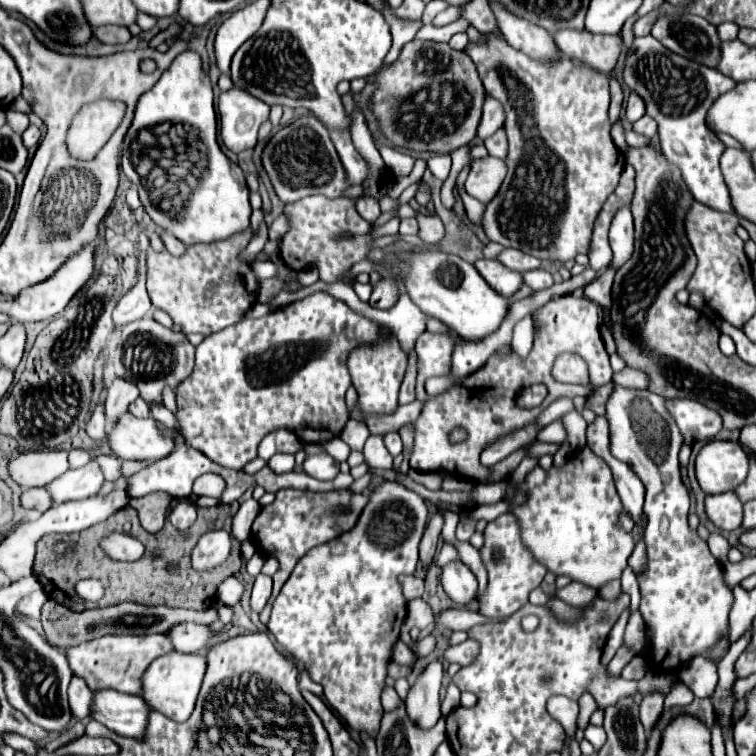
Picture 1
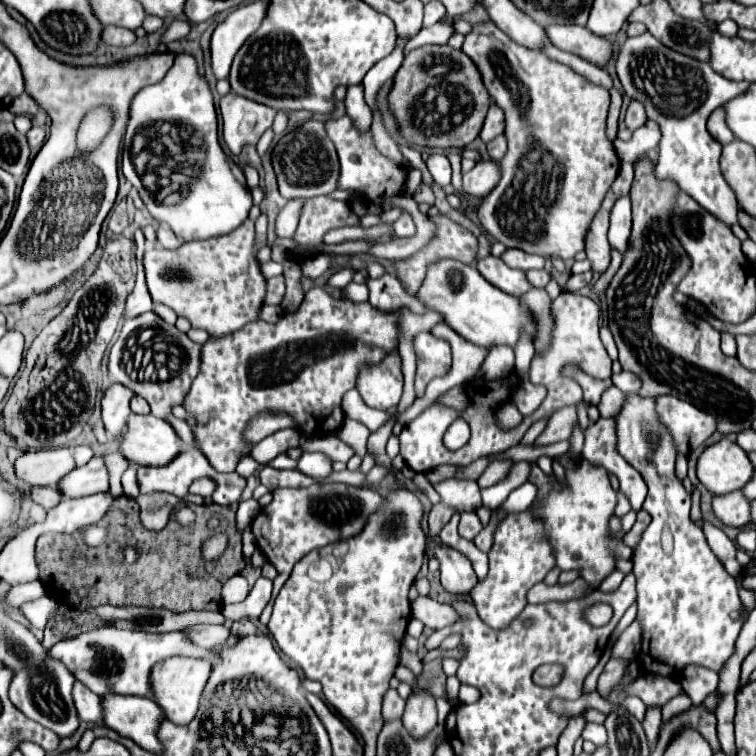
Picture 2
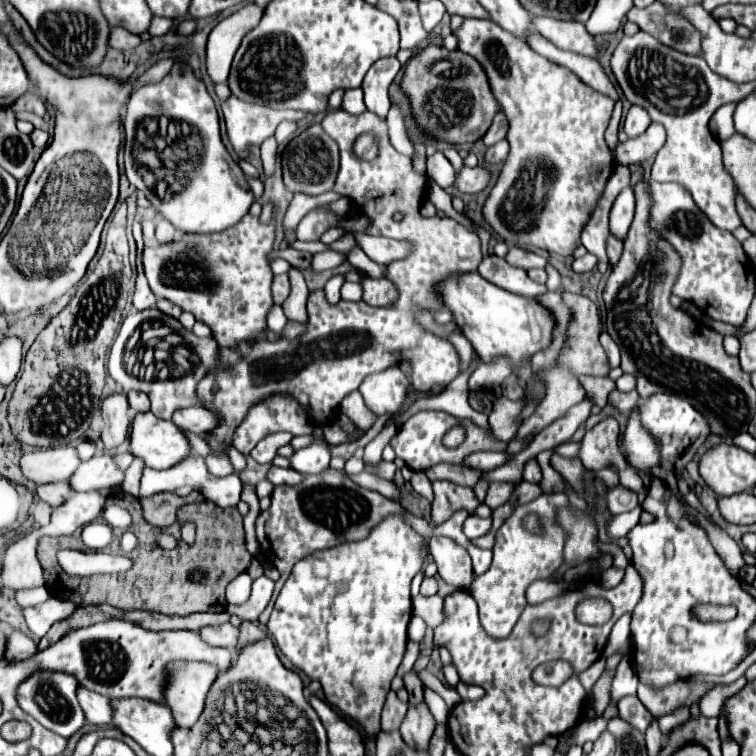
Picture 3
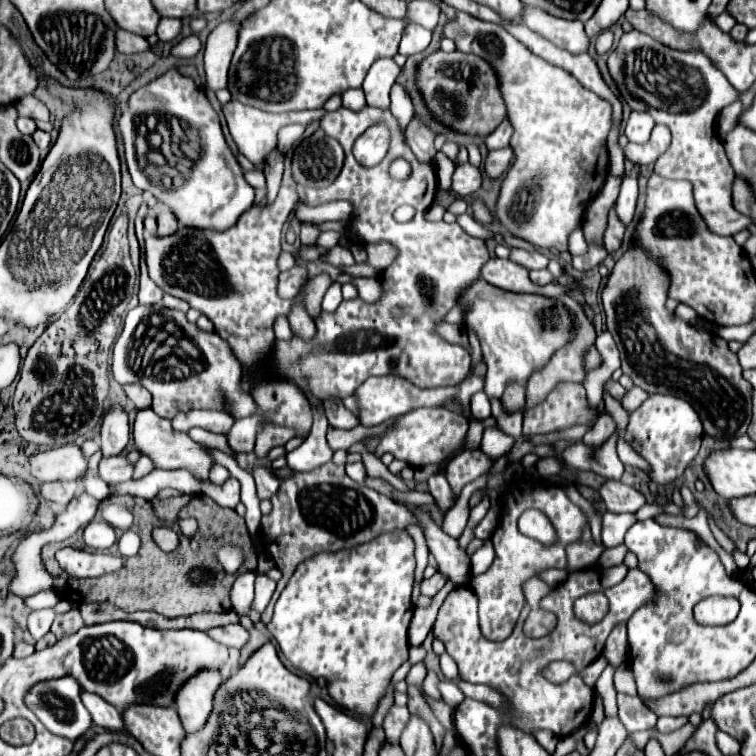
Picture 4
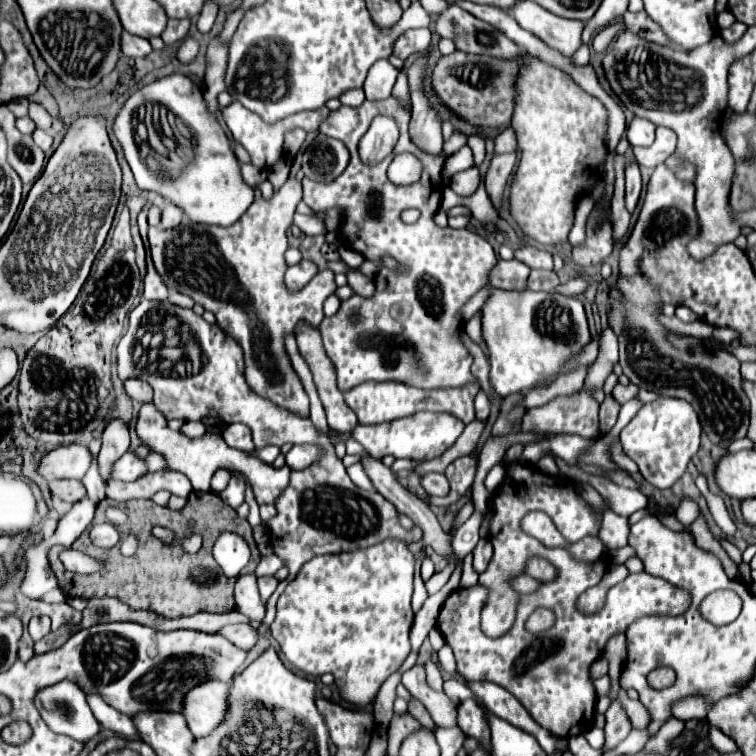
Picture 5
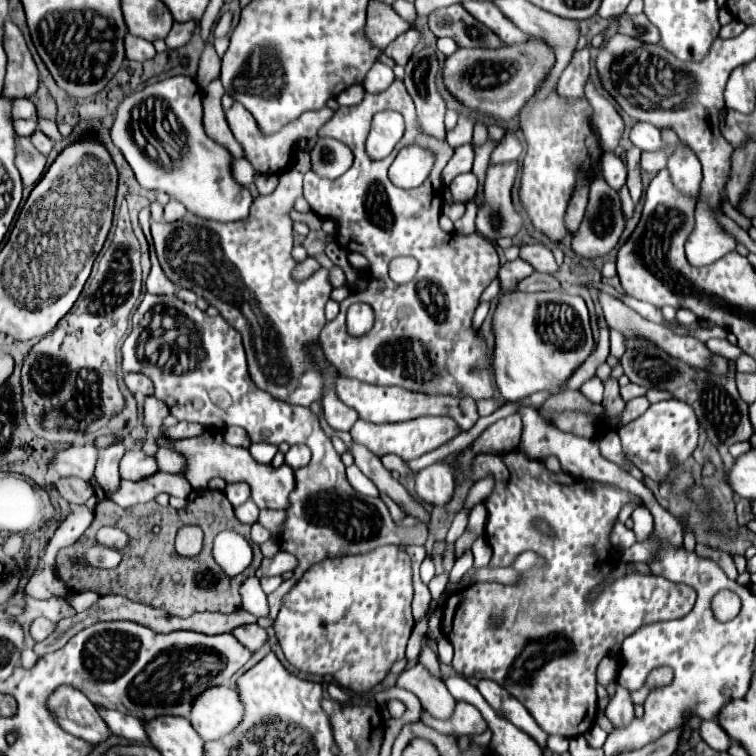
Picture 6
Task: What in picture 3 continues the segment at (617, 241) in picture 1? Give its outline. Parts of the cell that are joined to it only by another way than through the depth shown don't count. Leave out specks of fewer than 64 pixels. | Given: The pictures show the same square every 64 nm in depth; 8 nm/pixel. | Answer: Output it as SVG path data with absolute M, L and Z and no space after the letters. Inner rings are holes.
M628 186L626 190L620 192L620 196L616 198L612 212L610 212L610 234L618 240L624 240L628 234L628 228L632 224L634 218L634 192L632 186Z

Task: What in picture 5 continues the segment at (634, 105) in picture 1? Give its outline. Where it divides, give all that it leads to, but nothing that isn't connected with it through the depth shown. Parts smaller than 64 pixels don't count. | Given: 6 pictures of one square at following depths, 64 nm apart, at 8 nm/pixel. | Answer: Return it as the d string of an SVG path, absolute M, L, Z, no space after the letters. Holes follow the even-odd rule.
M634 116L626 128L626 138L632 146L650 146L654 142L654 124L646 118Z

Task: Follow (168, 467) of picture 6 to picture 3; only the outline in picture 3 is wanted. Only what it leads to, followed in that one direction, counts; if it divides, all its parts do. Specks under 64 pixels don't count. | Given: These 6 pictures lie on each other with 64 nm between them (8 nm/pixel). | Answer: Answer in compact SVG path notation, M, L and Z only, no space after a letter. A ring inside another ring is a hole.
M135 458L128 469L125 470L125 478L121 484L122 491L132 496L139 496L139 487L142 476L142 470L145 468L145 464L139 458Z

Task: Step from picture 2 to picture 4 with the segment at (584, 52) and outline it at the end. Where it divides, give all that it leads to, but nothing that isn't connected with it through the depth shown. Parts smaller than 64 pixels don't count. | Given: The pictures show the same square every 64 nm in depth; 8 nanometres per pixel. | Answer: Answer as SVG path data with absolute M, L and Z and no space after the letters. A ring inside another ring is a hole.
M524 8L522 22L558 48L564 48L572 54L588 52L590 40L580 20L562 20L556 16L548 16L548 12L540 12L538 8Z

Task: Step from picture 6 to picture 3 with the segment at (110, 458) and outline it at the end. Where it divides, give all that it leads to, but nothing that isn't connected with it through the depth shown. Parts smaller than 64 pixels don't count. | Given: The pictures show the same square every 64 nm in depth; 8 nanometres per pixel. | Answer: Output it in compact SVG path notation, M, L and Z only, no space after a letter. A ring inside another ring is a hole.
M116 390L102 402L102 418L104 418L104 428L102 428L102 442L106 450L112 450L120 446L130 428L130 406L126 392Z

